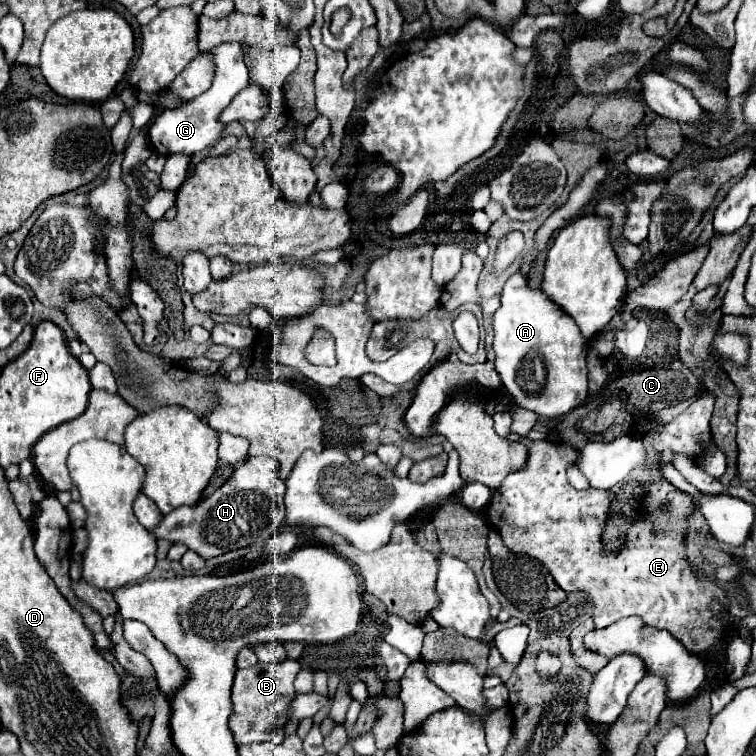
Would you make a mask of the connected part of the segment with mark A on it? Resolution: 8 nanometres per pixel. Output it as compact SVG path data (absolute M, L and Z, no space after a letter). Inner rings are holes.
M515 273L507 279L501 293L501 307L493 315L495 329L495 371L515 405L539 417L555 419L587 399L587 341L567 313L561 313L543 291L529 289L527 279Z

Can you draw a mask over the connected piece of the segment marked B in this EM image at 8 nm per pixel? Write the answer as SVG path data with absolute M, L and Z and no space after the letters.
M287 659L281 663L257 663L251 669L237 669L233 681L233 713L229 729L233 731L235 743L257 743L273 741L281 743L285 739L285 725L289 721L287 709L291 709L291 697L295 697L293 681L301 671L299 661Z

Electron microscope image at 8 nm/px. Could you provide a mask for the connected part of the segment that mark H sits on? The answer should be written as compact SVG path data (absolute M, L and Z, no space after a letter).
M247 457L241 461L233 475L213 495L195 507L177 507L165 515L151 531L157 539L171 543L179 541L203 559L213 559L233 549L267 541L285 521L285 481L279 477L279 463L271 457Z

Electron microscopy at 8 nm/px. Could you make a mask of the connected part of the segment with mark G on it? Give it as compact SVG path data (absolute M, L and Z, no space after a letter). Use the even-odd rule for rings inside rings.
M221 43L209 49L209 53L215 65L211 89L177 109L165 109L149 127L149 139L153 147L163 155L173 155L173 153L195 155L207 147L213 147L219 141L219 133L223 131L223 125L217 121L219 113L233 101L233 97L239 91L243 91L249 85L249 73L243 61L243 47L239 43Z

